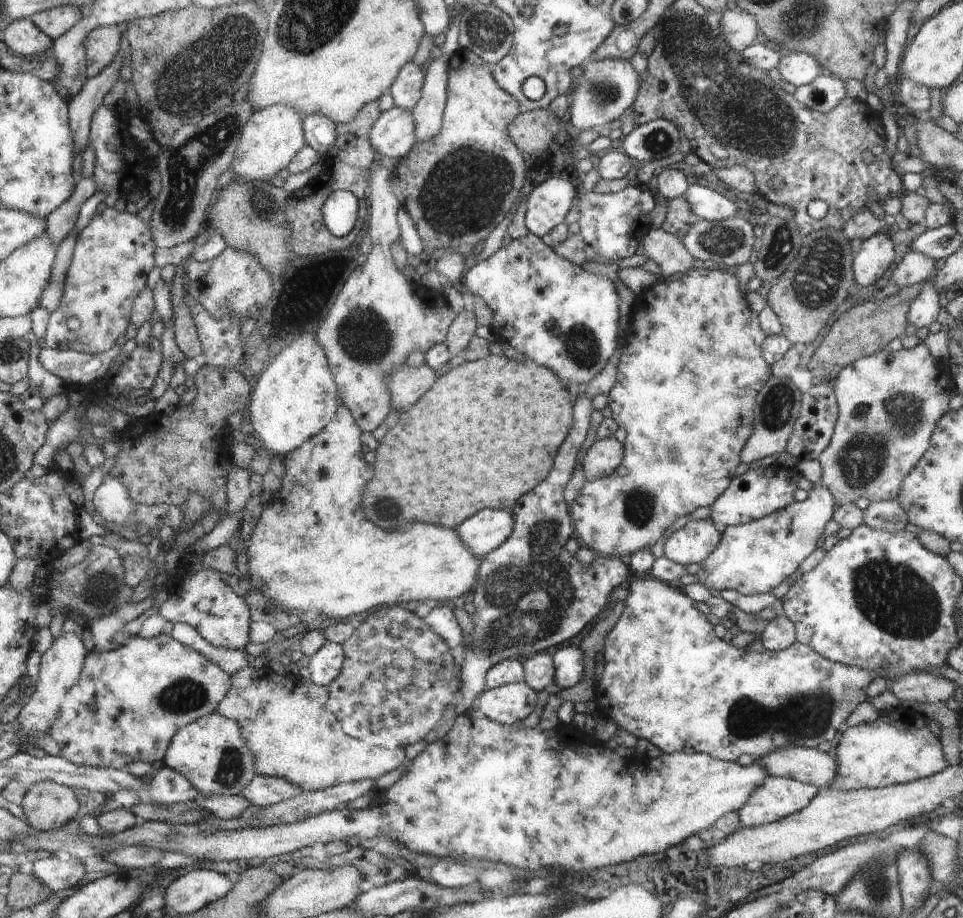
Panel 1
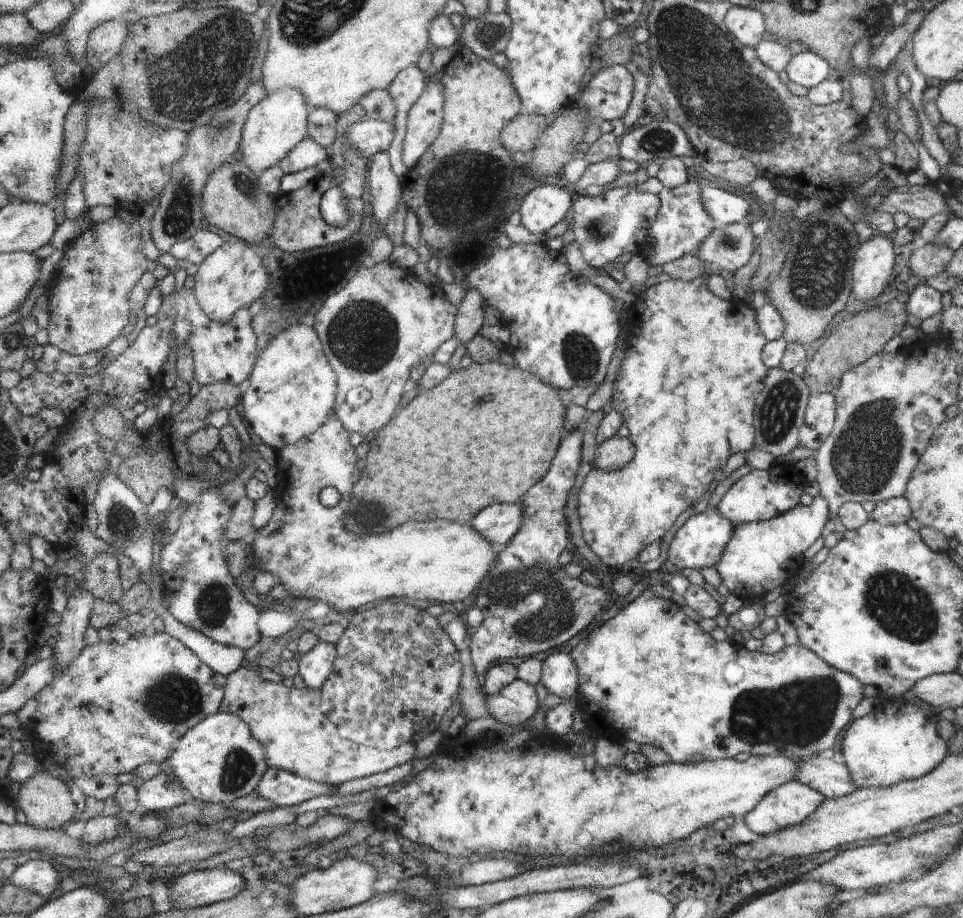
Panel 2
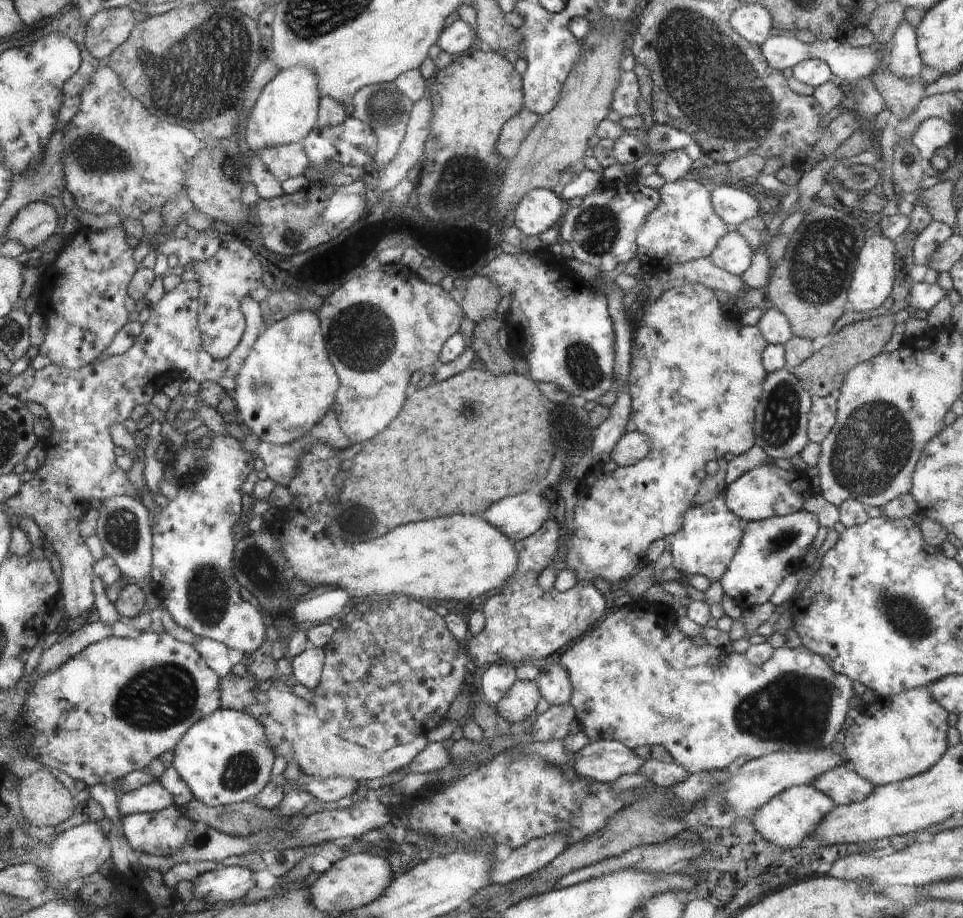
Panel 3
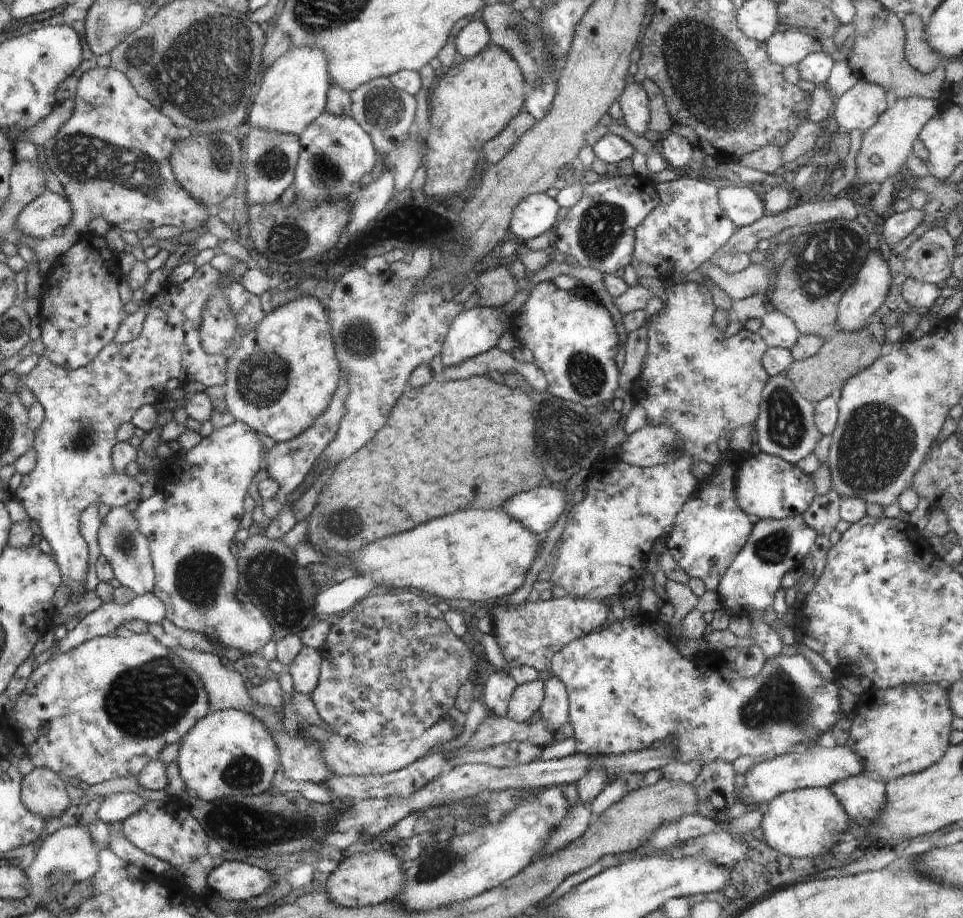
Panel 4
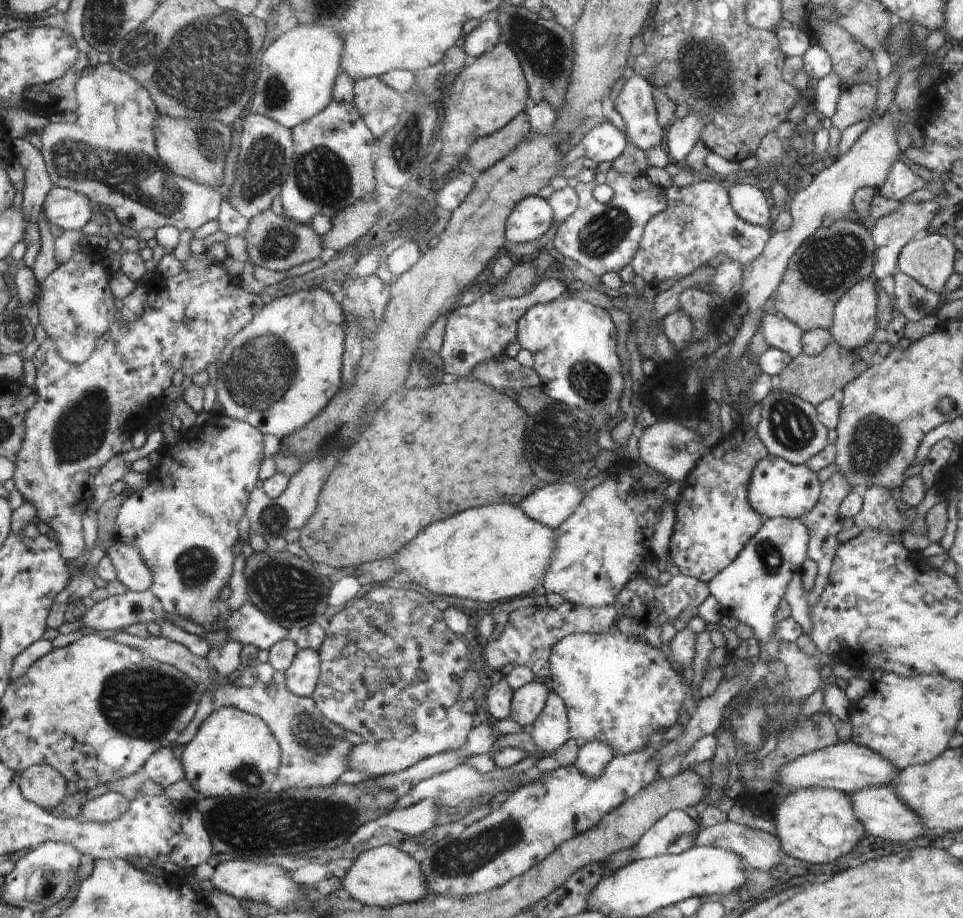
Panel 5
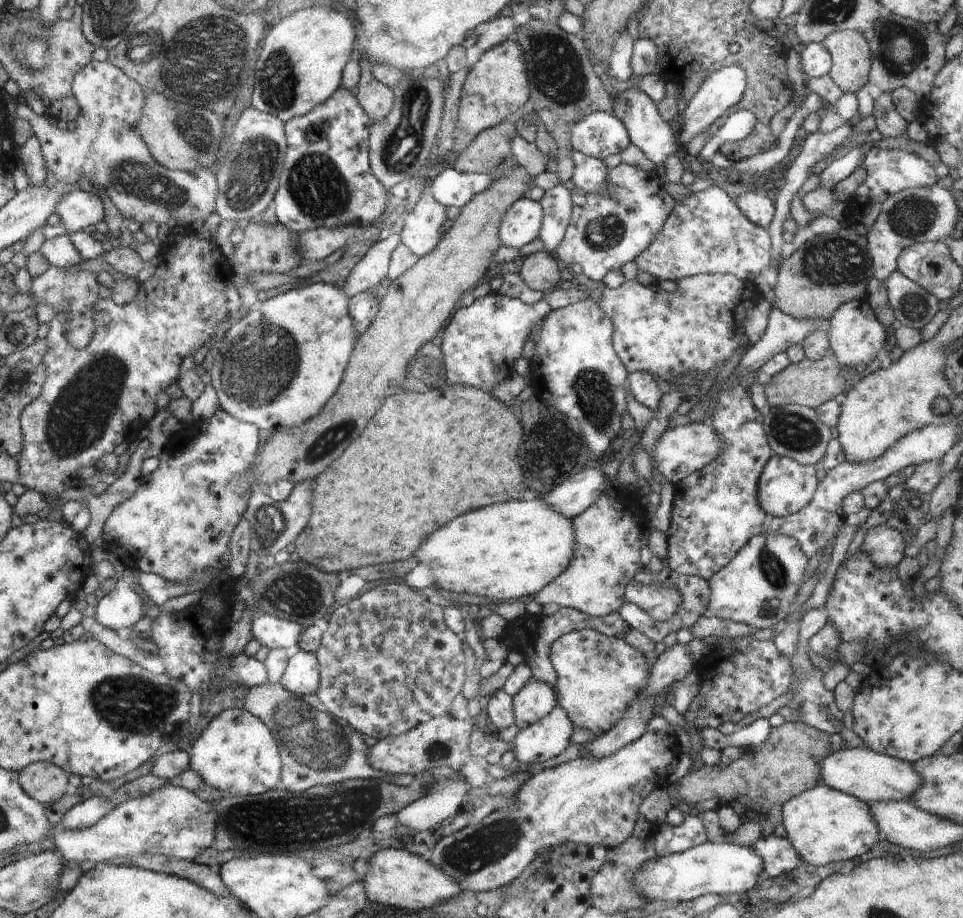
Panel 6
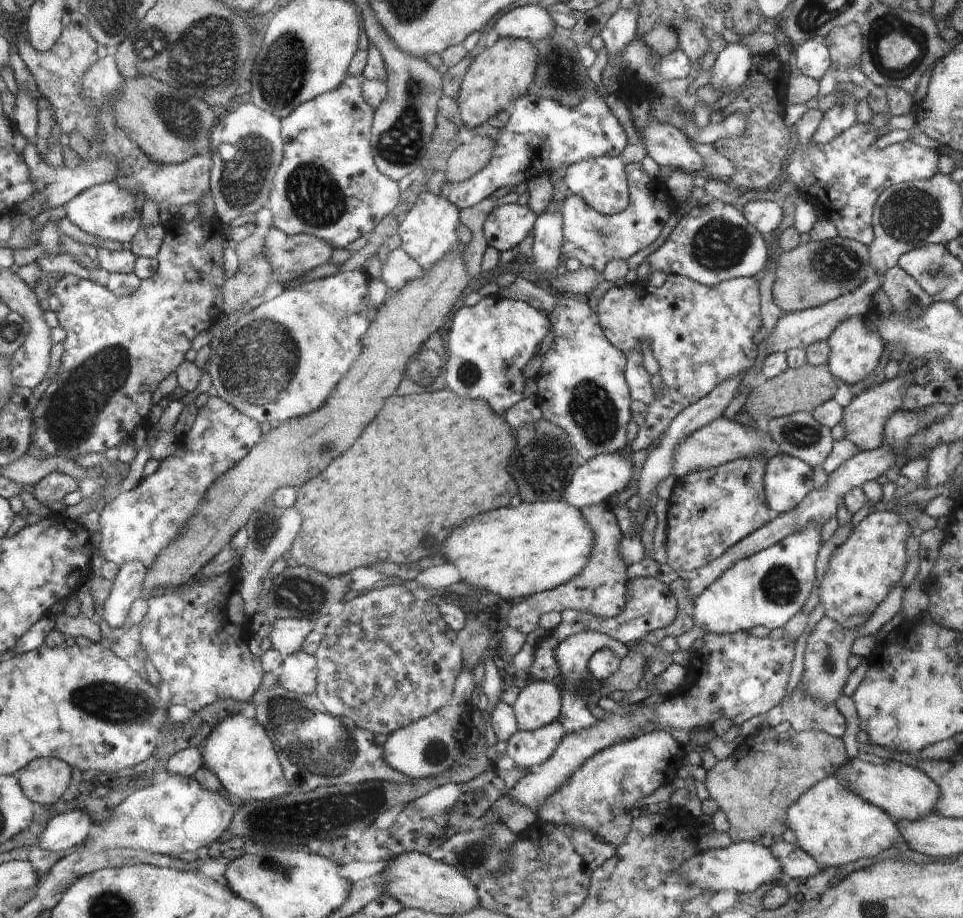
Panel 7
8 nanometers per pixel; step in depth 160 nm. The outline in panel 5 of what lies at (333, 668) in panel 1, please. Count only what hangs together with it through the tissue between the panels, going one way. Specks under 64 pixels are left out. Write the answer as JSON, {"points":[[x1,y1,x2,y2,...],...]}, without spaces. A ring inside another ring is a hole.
{"points":[[299,649,285,672,287,687,298,696,311,697,322,674,319,653,312,649]]}

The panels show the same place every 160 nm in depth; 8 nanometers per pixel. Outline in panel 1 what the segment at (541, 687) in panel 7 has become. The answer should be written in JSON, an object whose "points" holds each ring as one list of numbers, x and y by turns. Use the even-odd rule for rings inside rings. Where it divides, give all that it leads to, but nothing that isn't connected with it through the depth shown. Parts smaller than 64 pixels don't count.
{"points":[[525,681,508,683,503,687,485,689,476,700,475,707,490,720,510,726,522,722,534,710,536,694]]}

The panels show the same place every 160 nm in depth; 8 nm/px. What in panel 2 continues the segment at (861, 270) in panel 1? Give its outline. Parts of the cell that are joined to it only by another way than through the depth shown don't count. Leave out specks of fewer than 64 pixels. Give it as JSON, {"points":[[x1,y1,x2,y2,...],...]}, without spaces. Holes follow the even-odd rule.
{"points":[[874,236,862,243,855,252,852,298,876,300,875,296,879,296,889,282,894,263,895,252,890,236]]}

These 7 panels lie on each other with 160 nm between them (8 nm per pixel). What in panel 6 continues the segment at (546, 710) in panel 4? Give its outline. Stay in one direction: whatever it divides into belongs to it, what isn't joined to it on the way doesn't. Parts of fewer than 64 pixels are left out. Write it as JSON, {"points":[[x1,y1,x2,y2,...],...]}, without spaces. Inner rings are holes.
{"points":[[556,706,550,715,519,730,513,740,515,758,526,764,540,764,556,758,570,744,572,727,567,712]]}

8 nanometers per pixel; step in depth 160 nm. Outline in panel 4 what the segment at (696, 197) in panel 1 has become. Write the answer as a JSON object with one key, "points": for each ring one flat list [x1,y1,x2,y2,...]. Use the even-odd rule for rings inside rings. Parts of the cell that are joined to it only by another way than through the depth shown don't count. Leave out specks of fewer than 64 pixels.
{"points":[[733,184,719,190,727,216,740,228,753,224,767,212,760,196,750,188]]}

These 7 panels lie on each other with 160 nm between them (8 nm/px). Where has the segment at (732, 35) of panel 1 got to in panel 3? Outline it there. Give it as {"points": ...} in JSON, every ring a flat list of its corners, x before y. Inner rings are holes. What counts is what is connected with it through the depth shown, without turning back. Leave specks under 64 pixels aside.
{"points":[[741,3,734,10,730,25,744,40,761,45,770,36,773,20,769,10,762,5]]}

